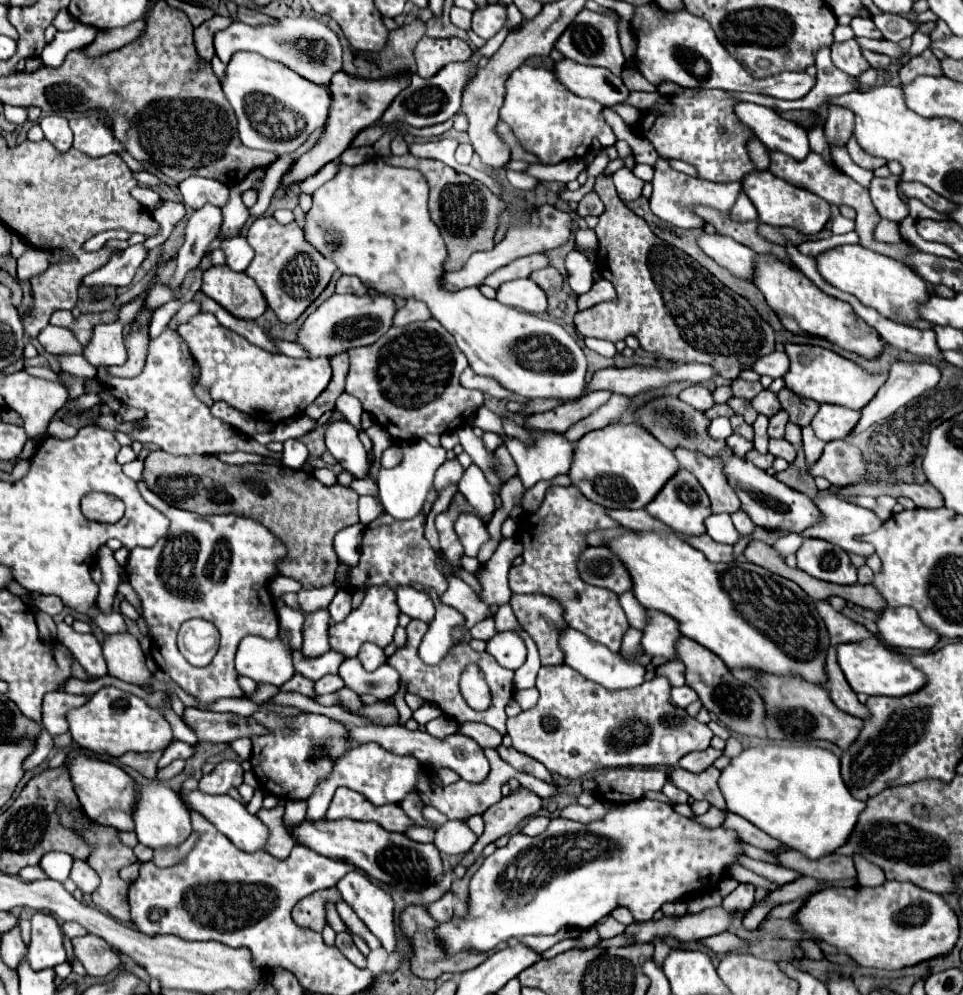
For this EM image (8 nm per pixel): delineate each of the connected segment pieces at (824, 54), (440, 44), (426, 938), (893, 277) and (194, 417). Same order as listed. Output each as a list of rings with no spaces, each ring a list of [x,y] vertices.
[[[830,47],[820,49],[820,53],[816,55],[816,69],[818,69],[816,85],[814,85],[814,89],[812,89],[808,95],[804,95],[802,99],[787,101],[761,94],[735,91],[728,91],[728,95],[739,101],[756,103],[774,110],[810,109],[810,111],[818,111],[828,99],[838,97],[838,95],[844,95],[844,93],[848,93],[848,91],[854,91],[854,89],[852,89],[852,77],[832,65],[832,61],[830,61]]]
[[[424,35],[416,45],[416,67],[420,77],[432,77],[438,73],[446,63],[452,61],[466,61],[472,55],[472,49],[466,41],[458,37],[448,39],[432,39]]]
[[[408,905],[402,913],[400,913],[400,929],[404,933],[404,939],[408,941],[408,945],[412,947],[412,955],[410,955],[410,969],[416,977],[420,979],[438,979],[442,973],[464,973],[468,969],[474,969],[476,965],[480,965],[486,955],[484,953],[458,953],[456,957],[444,957],[444,953],[440,953],[440,945],[436,945],[436,937],[432,937],[432,929],[438,923],[426,913],[424,907],[420,905]]]
[[[840,245],[834,247],[822,255],[816,257],[820,275],[834,287],[852,293],[858,297],[866,307],[876,309],[886,319],[892,319],[896,323],[912,325],[914,321],[920,321],[920,307],[930,299],[926,281],[918,277],[916,271],[912,271],[902,261],[890,259],[886,255],[880,255],[876,251],[864,249],[860,245]]]
[[[164,335],[150,343],[146,367],[138,377],[120,379],[110,377],[106,367],[98,367],[98,381],[122,403],[140,407],[146,416],[140,420],[141,427],[128,433],[131,439],[142,443],[155,443],[172,455],[216,455],[216,453],[234,453],[248,451],[258,453],[270,459],[280,459],[282,453],[274,453],[268,447],[260,445],[256,439],[246,437],[242,431],[224,423],[222,419],[212,417],[210,407],[204,405],[192,391],[192,361],[188,345],[182,343],[180,335]]]

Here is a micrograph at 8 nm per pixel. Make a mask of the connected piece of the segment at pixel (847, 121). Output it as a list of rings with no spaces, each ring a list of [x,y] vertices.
[[[832,105],[828,109],[824,131],[826,131],[828,143],[844,145],[848,141],[848,137],[852,135],[852,131],[854,131],[854,113],[846,107]]]

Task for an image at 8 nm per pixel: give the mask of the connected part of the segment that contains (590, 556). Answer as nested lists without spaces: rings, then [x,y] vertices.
[[[588,547],[578,561],[580,577],[586,583],[612,589],[622,595],[632,589],[632,577],[622,559],[608,547]]]

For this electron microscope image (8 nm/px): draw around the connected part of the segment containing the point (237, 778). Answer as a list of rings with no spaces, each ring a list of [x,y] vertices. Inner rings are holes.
[[[220,761],[212,773],[200,779],[200,791],[208,795],[222,795],[244,783],[244,769],[238,761]]]

